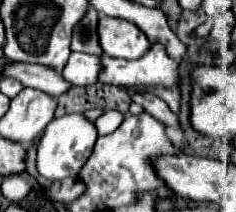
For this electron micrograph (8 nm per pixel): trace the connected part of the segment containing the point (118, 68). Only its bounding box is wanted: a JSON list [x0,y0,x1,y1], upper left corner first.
[102,45,178,85]

